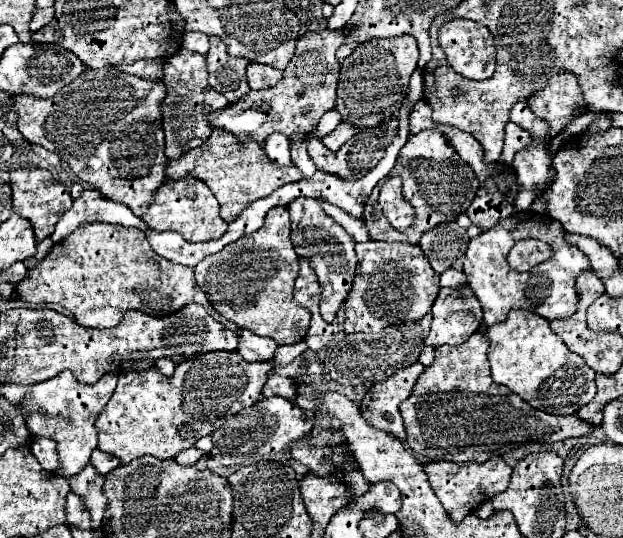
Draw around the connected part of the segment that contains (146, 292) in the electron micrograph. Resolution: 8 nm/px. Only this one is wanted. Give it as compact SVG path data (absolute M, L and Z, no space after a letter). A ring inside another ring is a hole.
M88 223L56 243L50 253L28 271L28 279L16 285L16 295L32 305L58 303L64 309L72 311L74 319L80 325L104 329L118 325L128 309L138 309L150 315L168 315L182 309L192 301L192 273L190 267L160 257L150 247L140 229L108 223Z

